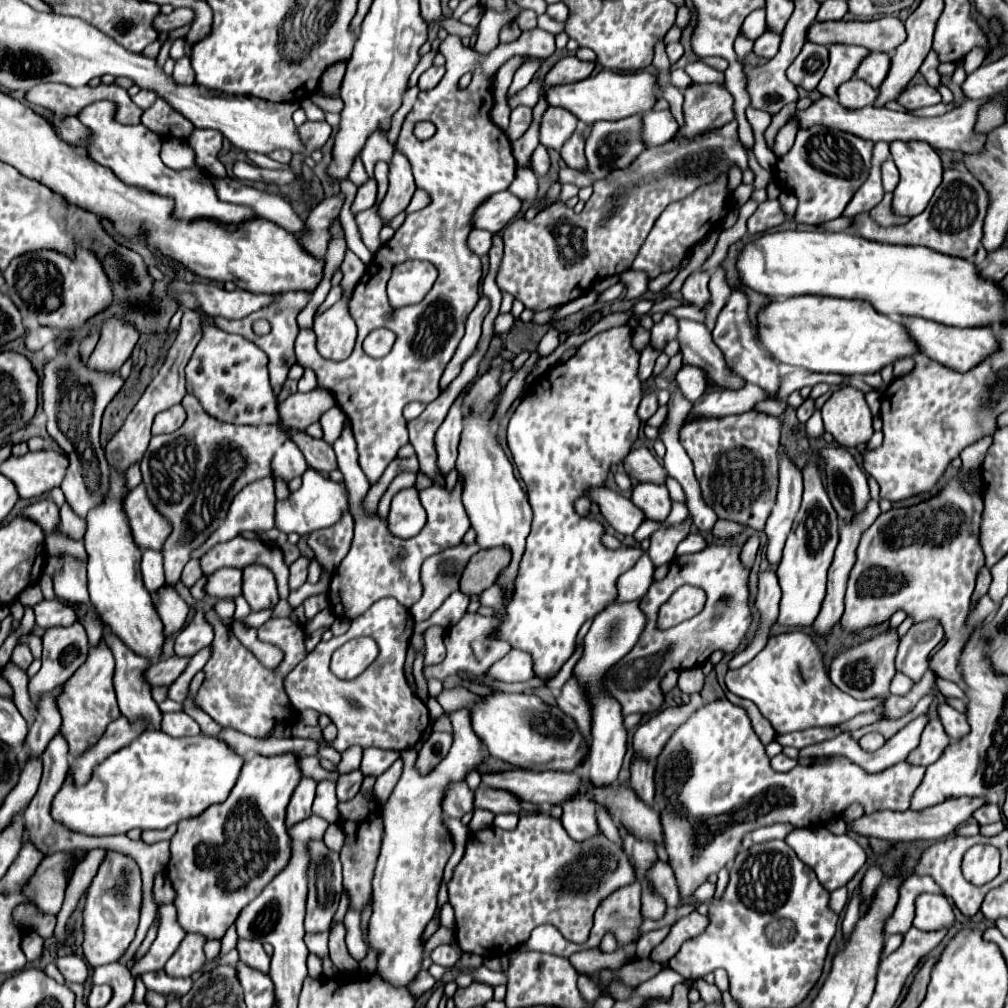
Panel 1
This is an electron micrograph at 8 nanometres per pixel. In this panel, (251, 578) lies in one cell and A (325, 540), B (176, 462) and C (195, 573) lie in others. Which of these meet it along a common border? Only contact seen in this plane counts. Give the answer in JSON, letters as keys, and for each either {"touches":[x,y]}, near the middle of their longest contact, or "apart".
{"A":"apart","B":"apart","C":"apart"}

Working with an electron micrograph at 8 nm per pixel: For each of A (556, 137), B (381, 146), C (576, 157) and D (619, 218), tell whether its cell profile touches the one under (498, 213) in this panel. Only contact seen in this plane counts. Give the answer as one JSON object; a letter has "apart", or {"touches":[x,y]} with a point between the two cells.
{"A":"apart","B":"apart","C":"apart","D":{"touches":[509,222]}}

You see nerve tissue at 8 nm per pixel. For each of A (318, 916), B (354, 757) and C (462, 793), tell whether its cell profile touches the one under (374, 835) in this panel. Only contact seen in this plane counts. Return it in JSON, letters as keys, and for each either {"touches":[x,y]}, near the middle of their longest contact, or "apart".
{"A":{"touches":[341,871]},"B":"apart","C":"apart"}

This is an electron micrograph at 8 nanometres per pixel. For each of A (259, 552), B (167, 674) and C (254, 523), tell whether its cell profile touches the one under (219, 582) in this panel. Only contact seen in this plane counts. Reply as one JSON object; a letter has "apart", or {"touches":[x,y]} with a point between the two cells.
{"A":{"touches":[225,566]},"B":"apart","C":"apart"}

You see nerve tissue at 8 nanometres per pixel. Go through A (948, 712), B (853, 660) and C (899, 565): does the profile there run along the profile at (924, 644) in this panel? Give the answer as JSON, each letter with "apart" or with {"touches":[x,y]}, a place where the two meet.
{"A":"apart","B":{"touches":[896,654]},"C":{"touches":[941,644]}}

